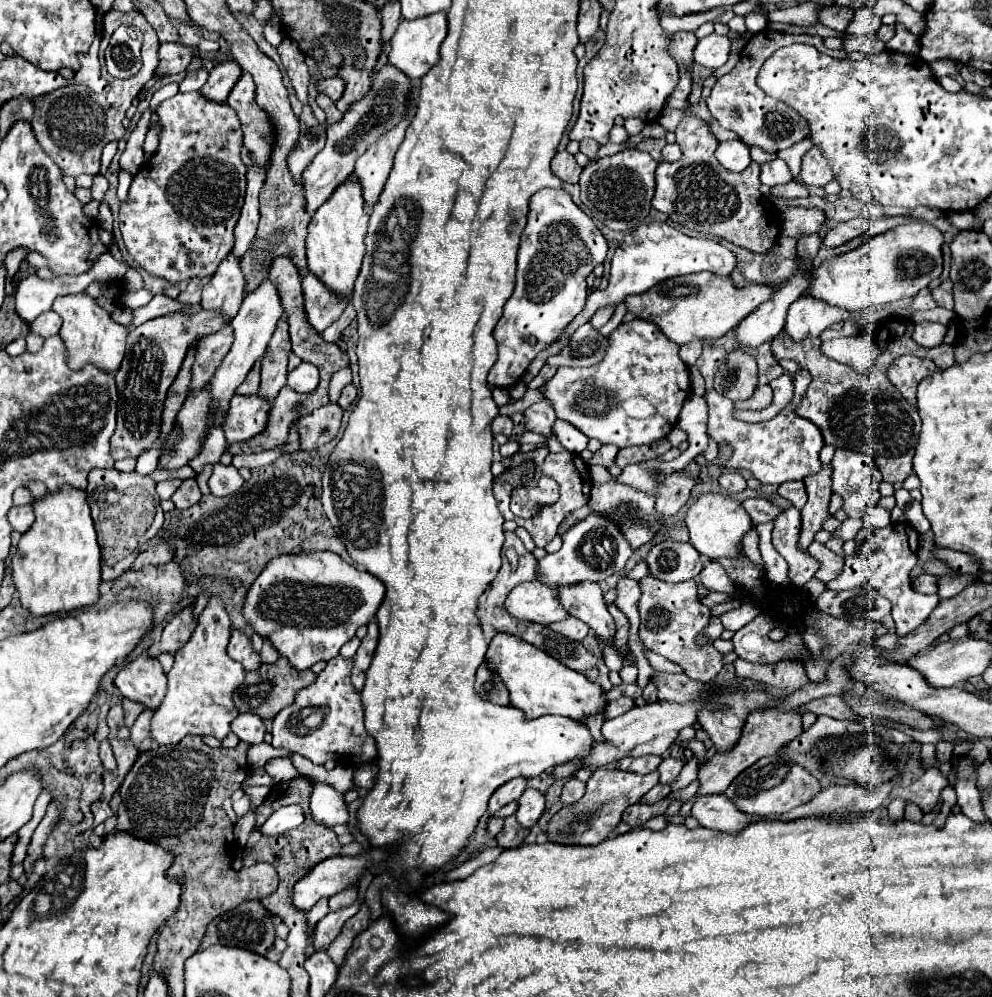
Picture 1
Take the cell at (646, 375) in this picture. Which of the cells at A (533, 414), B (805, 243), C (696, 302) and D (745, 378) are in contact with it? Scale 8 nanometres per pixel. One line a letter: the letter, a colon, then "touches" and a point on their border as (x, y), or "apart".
A: touches (551, 406)
B: apart
C: touches (660, 329)
D: apart

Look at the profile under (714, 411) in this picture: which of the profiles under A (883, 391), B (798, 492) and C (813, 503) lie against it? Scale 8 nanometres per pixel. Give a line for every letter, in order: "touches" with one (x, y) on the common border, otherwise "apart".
A: touches (801, 402)
B: touches (791, 480)
C: touches (814, 474)

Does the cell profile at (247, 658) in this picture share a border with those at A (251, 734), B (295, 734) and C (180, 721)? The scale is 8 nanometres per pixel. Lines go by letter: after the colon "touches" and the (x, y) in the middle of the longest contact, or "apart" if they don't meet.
A: apart
B: apart
C: touches (231, 657)

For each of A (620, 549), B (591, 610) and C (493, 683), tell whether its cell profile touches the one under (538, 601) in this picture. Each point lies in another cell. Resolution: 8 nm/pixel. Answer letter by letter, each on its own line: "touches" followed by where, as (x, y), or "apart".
A: touches (545, 583)
B: touches (560, 602)
C: apart

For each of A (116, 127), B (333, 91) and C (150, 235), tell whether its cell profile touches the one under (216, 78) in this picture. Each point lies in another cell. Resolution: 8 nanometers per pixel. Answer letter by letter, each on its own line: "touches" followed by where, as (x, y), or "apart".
A: apart
B: apart
C: touches (210, 100)

